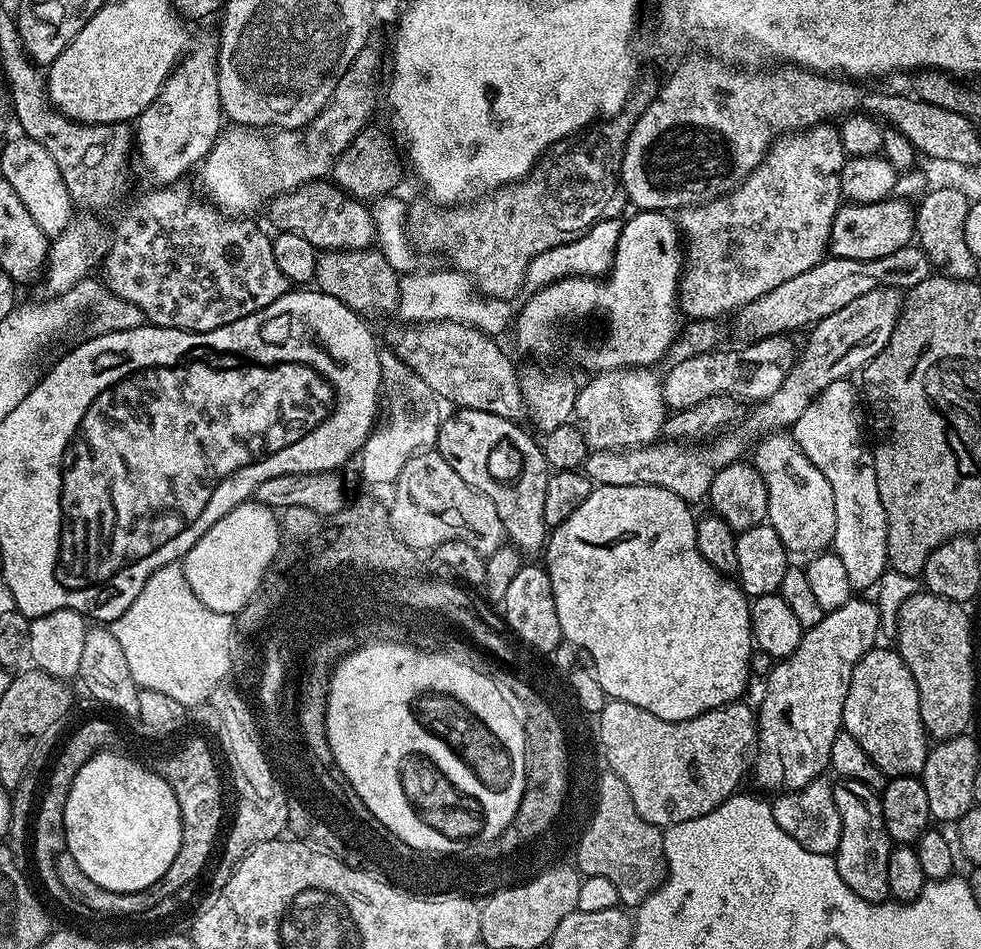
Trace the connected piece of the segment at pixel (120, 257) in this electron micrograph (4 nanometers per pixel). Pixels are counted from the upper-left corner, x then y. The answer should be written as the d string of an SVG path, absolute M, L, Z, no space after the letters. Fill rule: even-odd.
M177 182L174 184L169 184L167 186L161 187L159 190L152 190L156 192L152 192L148 196L148 200L140 200L136 205L133 206L132 209L129 210L128 213L124 216L124 221L121 222L120 225L117 226L116 229L111 229L110 232L110 243L108 246L108 255L104 257L102 261L102 269L104 268L104 280L103 283L106 285L108 291L112 292L118 298L122 298L126 302L132 302L134 306L138 306L138 310L142 310L142 314L144 315L145 321L150 324L156 325L158 328L185 328L187 332L209 332L210 330L218 330L218 326L226 326L230 322L238 322L238 318L246 318L250 314L254 314L258 310L262 310L266 306L270 306L274 301L278 298L282 298L285 296L288 291L290 291L290 285L288 279L286 278L286 274L282 274L282 270L278 270L278 262L274 262L274 250L272 249L271 239L266 235L263 236L262 233L259 232L258 229L255 228L254 225L251 224L251 219L248 218L225 218L220 209L213 206L211 203L203 202L204 204L199 204L198 201L192 197L192 192L187 188L184 182Z

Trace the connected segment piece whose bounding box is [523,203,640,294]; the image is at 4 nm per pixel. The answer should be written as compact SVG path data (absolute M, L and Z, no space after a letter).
M625 203L623 216L600 220L599 223L579 236L538 254L538 257L534 258L534 261L530 262L530 266L527 267L523 291L531 294L539 288L570 276L594 276L598 278L605 275L612 267L613 256L616 253L618 238L624 229L625 219L636 216L639 211L640 209L633 204Z

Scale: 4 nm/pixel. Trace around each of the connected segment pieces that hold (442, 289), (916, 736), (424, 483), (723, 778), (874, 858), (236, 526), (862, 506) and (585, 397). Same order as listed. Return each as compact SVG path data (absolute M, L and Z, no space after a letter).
M455 268L440 272L403 273L399 280L399 306L397 315L405 323L428 323L430 321L454 321L468 324L491 337L497 337L511 327L516 316L513 301L481 296L471 276Z
M871 648L854 666L842 728L870 754L874 766L878 766L885 777L919 777L926 766L930 740L922 722L918 686L914 686L914 674L910 674L910 666L902 662L899 651L889 648Z
M435 450L414 453L402 467L392 490L392 502L387 505L392 526L395 532L399 532L397 540L413 550L420 548L434 550L442 542L457 540L474 546L474 550L478 550L487 558L490 554L494 554L494 550L505 545L505 527L502 526L502 518L498 517L498 510L494 510L494 502L490 502L490 498L486 498L478 489L462 482L462 478L458 478L456 471L450 467L450 462L446 462L446 458L442 458Z
M609 699L604 705L604 709L599 712L603 717L604 726L601 728L602 736L608 749L608 756L611 757L612 764L618 769L618 773L623 776L622 781L627 781L632 795L630 798L634 802L634 810L638 810L638 814L646 822L656 825L657 828L663 830L677 824L678 822L690 822L690 818L702 818L702 814L710 814L710 810L714 810L722 802L726 802L737 791L736 788L740 784L740 779L744 776L744 763L749 763L750 753L753 751L754 745L758 740L756 730L757 713L752 712L744 705L744 702L733 702L710 710L706 714L698 714L689 720L663 720L654 714L650 714L646 710L642 710L638 706L634 706L630 702L622 702L621 700Z
M843 778L837 779L832 784L834 794L834 806L838 806L838 818L842 818L842 834L834 853L834 859L838 866L838 874L858 898L862 898L871 904L882 904L889 899L888 883L886 882L886 866L894 847L894 841L888 836L888 831L882 818L882 806L877 793L868 788L862 782L854 782Z
M249 498L243 504L234 506L230 514L218 518L188 553L182 557L182 567L190 590L210 610L218 614L235 617L248 604L256 580L260 580L262 567L268 564L272 539L274 537L273 509L257 504Z
M848 378L830 382L830 386L823 388L810 406L802 410L802 418L792 424L790 434L798 442L802 454L826 474L826 482L830 482L834 490L836 525L832 548L836 556L842 558L849 589L872 590L879 585L888 568L888 527L886 510L878 494L872 448L864 445L866 416L862 411L862 396L852 382Z
M615 368L610 372L600 372L591 377L588 385L581 387L576 393L576 411L574 413L575 423L581 434L586 438L589 449L597 452L623 452L626 448L643 448L645 444L654 444L661 439L666 419L666 405L664 402L664 386L659 375L655 376L652 368Z

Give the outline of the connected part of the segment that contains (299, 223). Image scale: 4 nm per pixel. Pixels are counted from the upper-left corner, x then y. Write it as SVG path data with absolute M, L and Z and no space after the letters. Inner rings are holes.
M327 179L314 180L310 184L303 184L295 192L286 192L283 196L275 197L267 208L268 220L273 224L273 229L298 234L318 250L362 250L377 243L371 207L365 201L344 193Z

